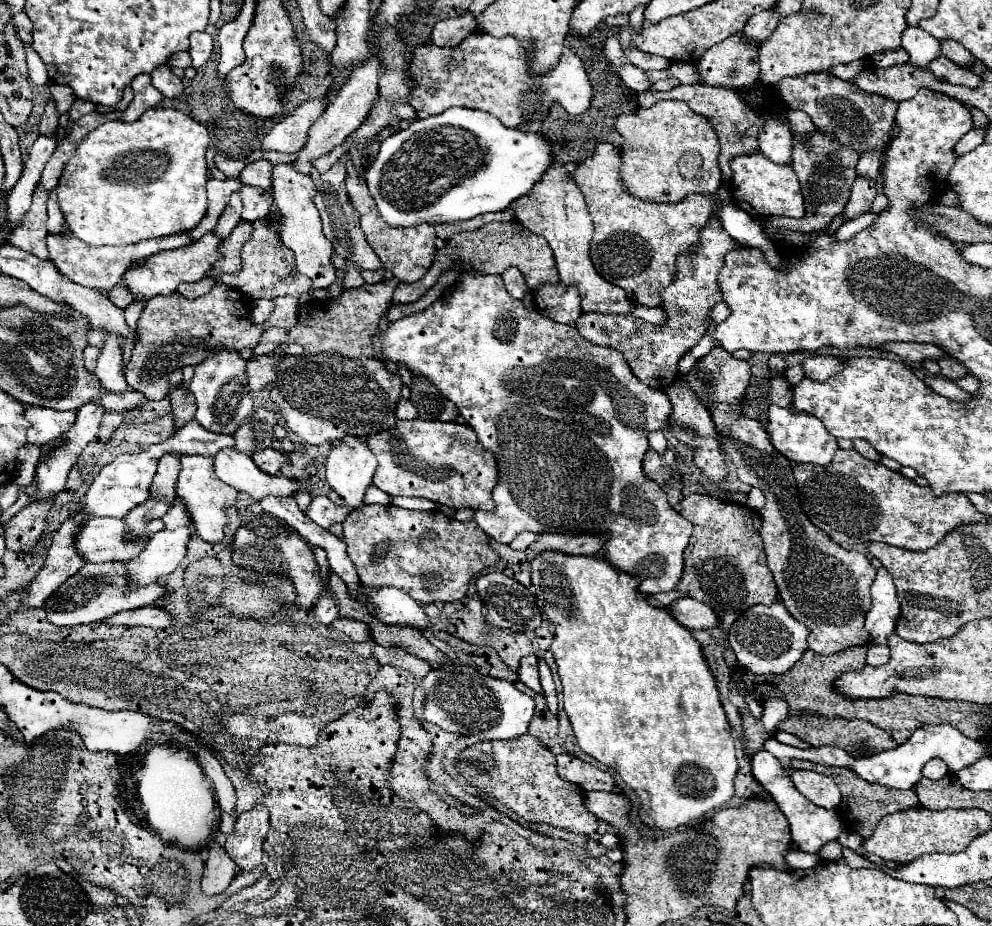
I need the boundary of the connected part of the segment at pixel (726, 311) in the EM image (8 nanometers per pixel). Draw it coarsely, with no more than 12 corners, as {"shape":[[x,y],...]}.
{"shape":[[721,301],[714,306],[710,316],[716,324],[728,318],[731,311]]}

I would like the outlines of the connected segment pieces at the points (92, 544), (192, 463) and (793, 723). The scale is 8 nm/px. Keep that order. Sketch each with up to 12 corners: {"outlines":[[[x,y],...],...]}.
{"outlines":[[[90,518],[76,536],[86,562],[128,562],[164,530],[130,538],[122,518]],[[182,454],[176,494],[206,542],[222,540],[236,490],[210,456]],[[796,712],[774,730],[810,746],[870,754],[898,746],[884,730],[860,718]]]}

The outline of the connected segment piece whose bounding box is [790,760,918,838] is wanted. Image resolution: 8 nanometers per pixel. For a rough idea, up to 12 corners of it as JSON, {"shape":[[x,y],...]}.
{"shape":[[792,760],[830,776],[844,828],[872,836],[884,816],[918,806],[914,790],[862,780],[848,768]]}

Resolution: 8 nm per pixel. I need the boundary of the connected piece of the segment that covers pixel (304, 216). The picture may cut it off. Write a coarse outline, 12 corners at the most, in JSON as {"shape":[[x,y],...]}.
{"shape":[[274,164],[280,238],[314,290],[336,280],[332,242],[312,202],[314,182]]}

